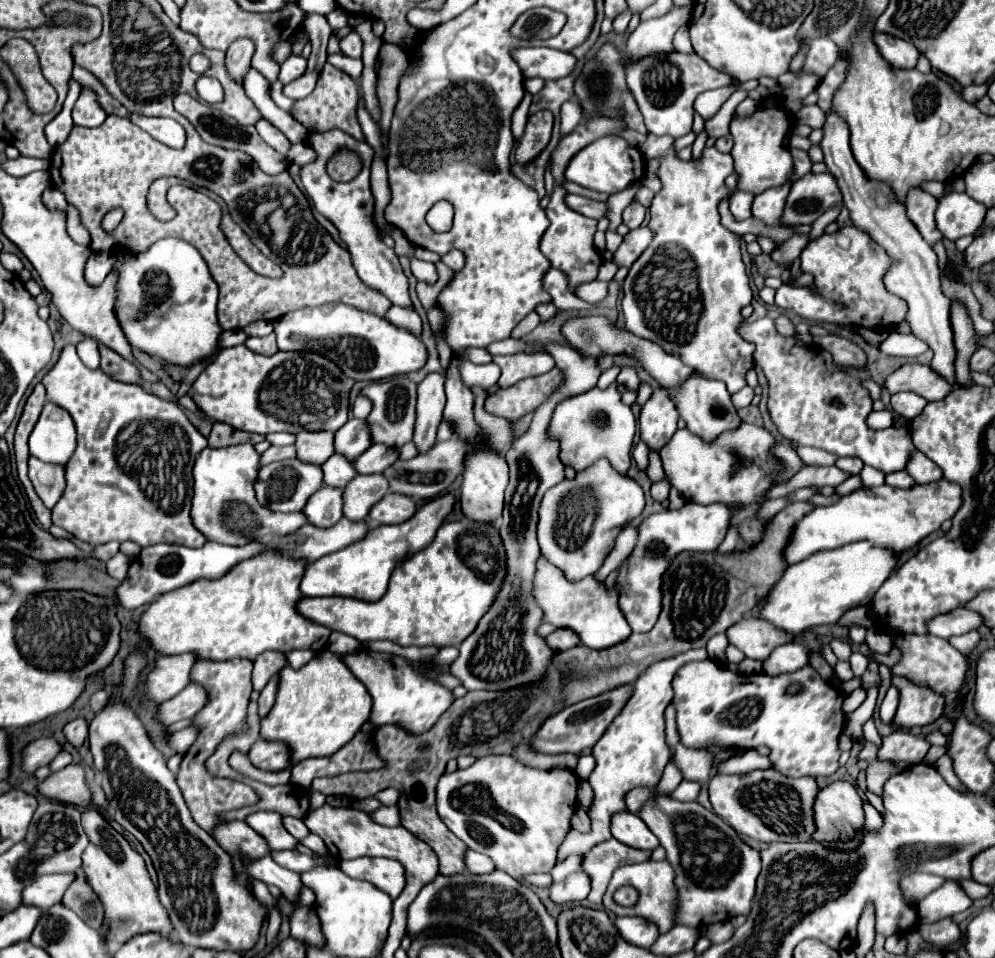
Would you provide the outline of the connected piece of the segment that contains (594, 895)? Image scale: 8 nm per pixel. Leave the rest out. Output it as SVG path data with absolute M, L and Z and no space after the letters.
M614 838L596 844L590 852L584 854L582 870L590 874L592 878L592 890L588 894L588 900L594 904L602 902L602 896L606 892L606 886L612 878L612 872L622 864L634 864L634 862L646 862L650 860L648 850L636 850L630 848Z

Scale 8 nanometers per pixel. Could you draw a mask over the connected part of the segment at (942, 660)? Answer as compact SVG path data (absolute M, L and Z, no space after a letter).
M902 634L896 636L894 642L902 650L902 660L892 668L892 674L906 676L916 684L932 688L934 692L942 694L946 698L946 704L950 706L954 702L954 692L960 690L966 674L966 660L962 652L952 648L944 638L934 638L928 634Z

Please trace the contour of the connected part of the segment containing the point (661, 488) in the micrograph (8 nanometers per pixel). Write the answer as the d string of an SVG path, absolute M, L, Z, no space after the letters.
M664 476L662 480L658 480L658 482L654 482L652 484L652 498L654 500L658 500L658 502L664 502L666 498L668 498L668 494L670 494L670 488L672 488L672 484L670 484L670 480Z

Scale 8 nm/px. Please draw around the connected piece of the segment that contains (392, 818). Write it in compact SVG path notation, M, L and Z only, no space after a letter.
M380 806L378 810L370 812L370 818L380 826L398 826L398 816L396 806Z

